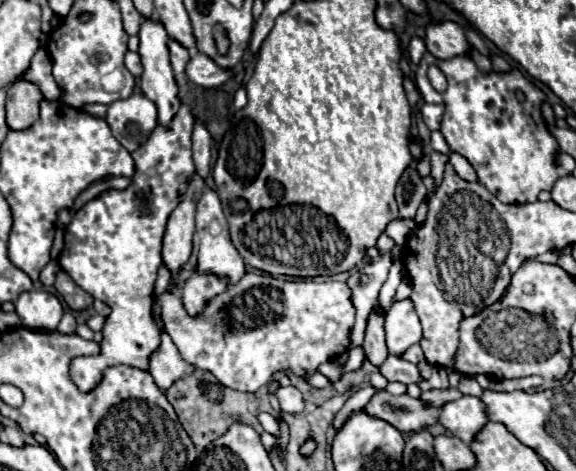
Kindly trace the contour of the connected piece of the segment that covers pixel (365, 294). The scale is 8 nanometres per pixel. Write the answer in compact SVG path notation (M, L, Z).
M386 254L382 260L374 262L374 264L366 264L362 268L356 268L350 274L348 286L352 290L352 302L354 302L354 308L356 308L356 324L352 328L352 336L350 336L352 344L350 344L350 348L360 346L362 340L364 340L366 320L368 320L376 300L378 300L380 286L384 284L390 266L392 266L392 260Z

